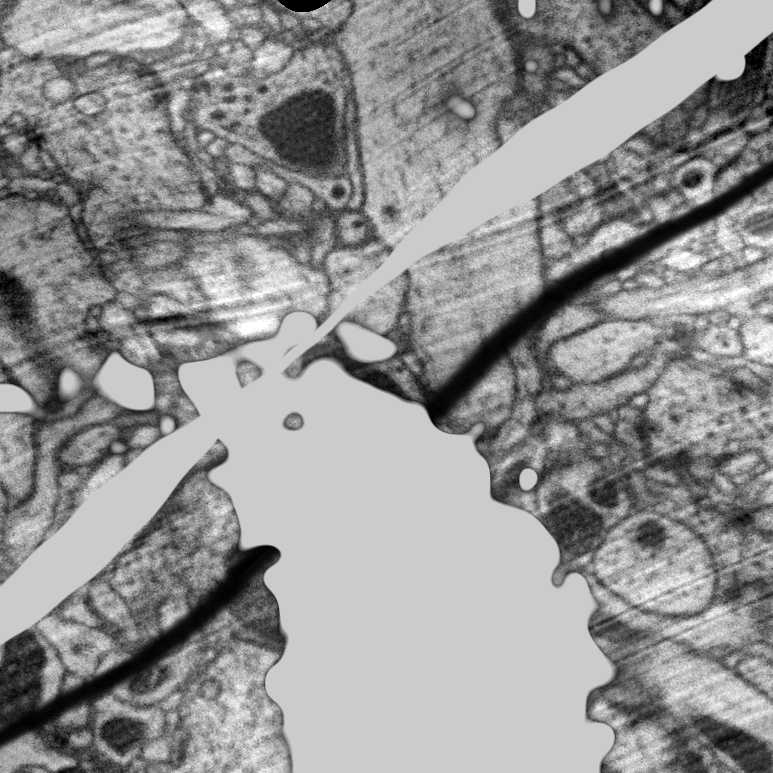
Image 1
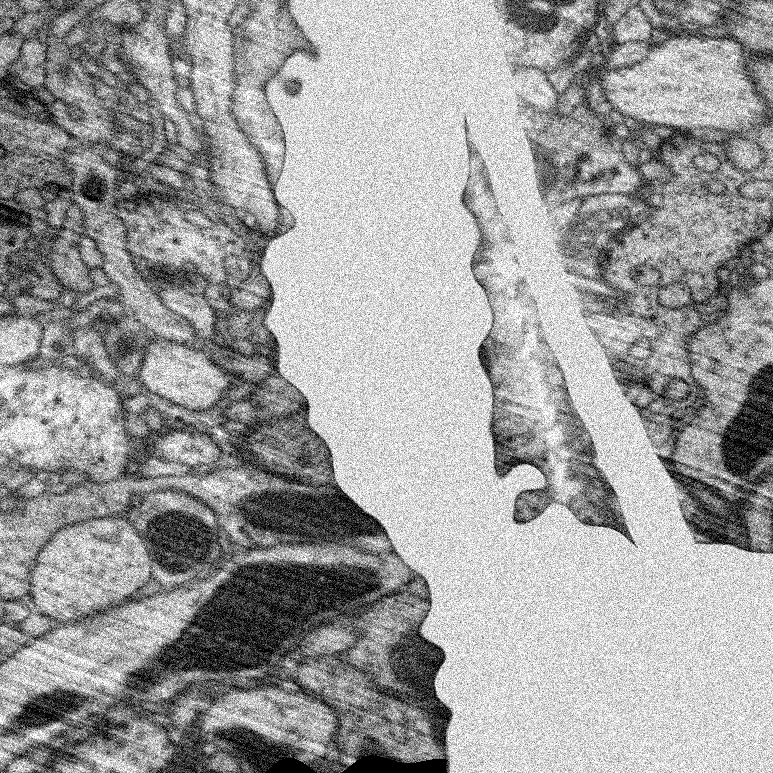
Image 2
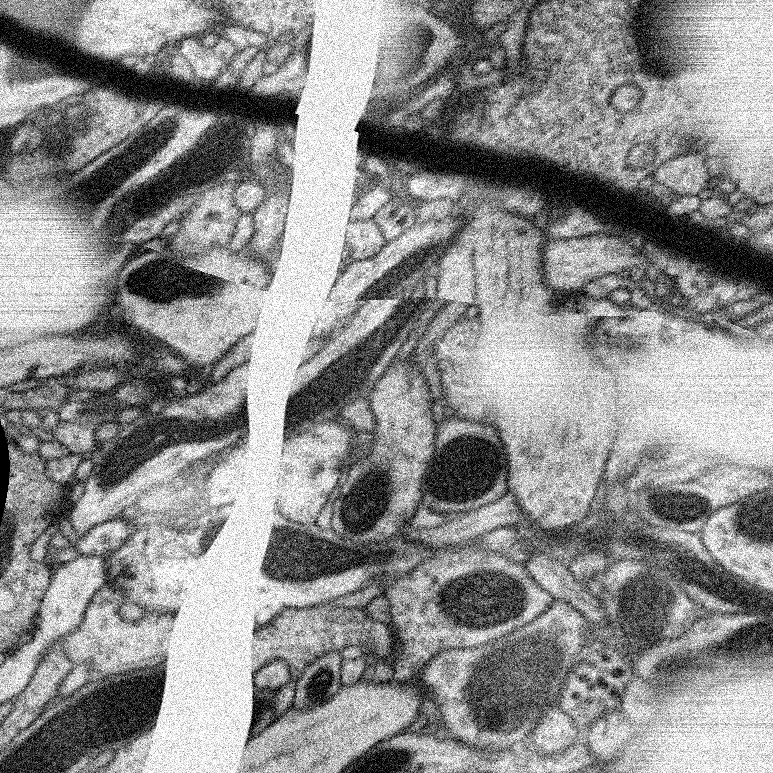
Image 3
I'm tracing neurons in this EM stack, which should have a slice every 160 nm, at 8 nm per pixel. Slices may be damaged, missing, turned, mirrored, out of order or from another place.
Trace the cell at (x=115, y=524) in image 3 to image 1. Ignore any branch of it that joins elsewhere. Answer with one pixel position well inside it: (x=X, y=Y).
(x=89, y=446)

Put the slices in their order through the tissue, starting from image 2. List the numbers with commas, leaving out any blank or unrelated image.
2, 1, 3

